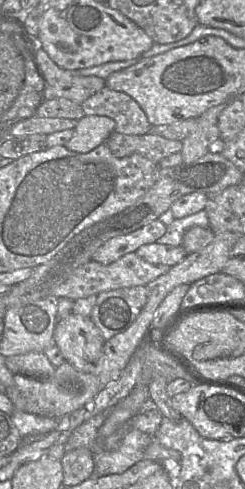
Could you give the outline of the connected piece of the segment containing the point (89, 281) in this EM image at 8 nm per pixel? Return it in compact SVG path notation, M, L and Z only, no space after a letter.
M135 252L125 254L108 265L90 260L75 269L64 282L54 288L50 297L55 300L67 298L75 301L109 290L133 286L146 286L149 282L168 272L170 268L170 266L164 264L151 264L140 258Z

